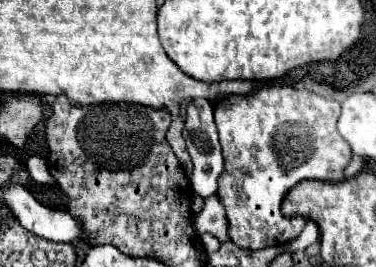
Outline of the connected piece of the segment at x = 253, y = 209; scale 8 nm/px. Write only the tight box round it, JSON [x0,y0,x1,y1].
[214,85,352,249]

